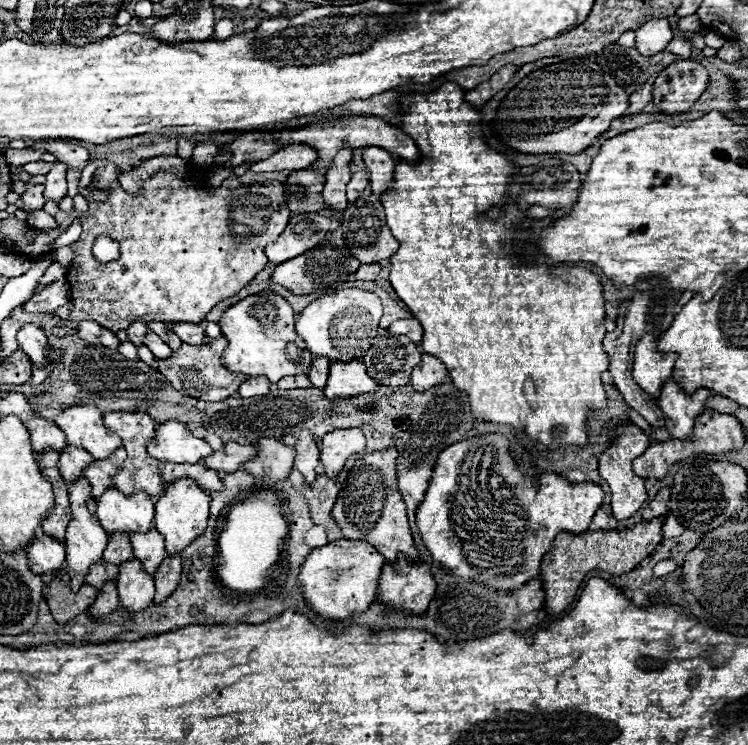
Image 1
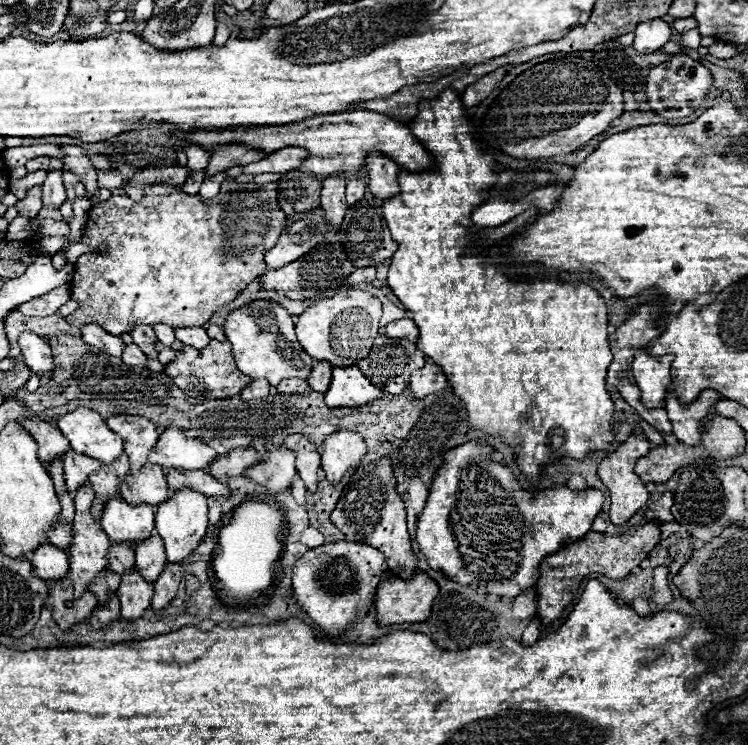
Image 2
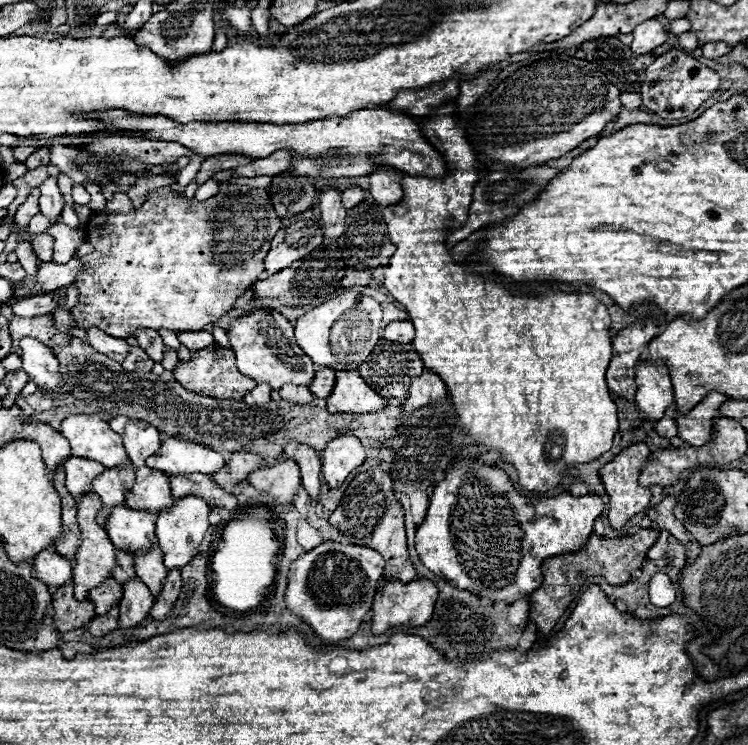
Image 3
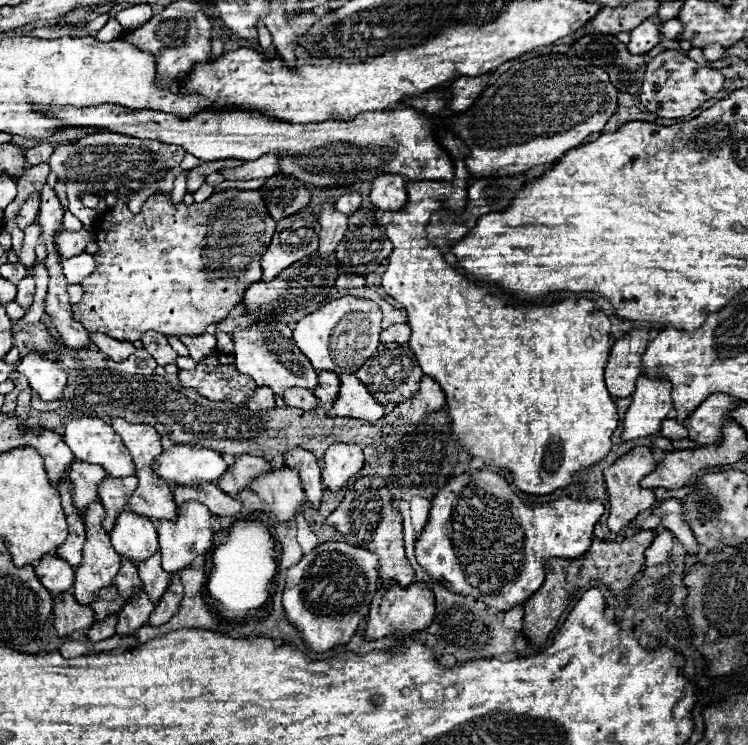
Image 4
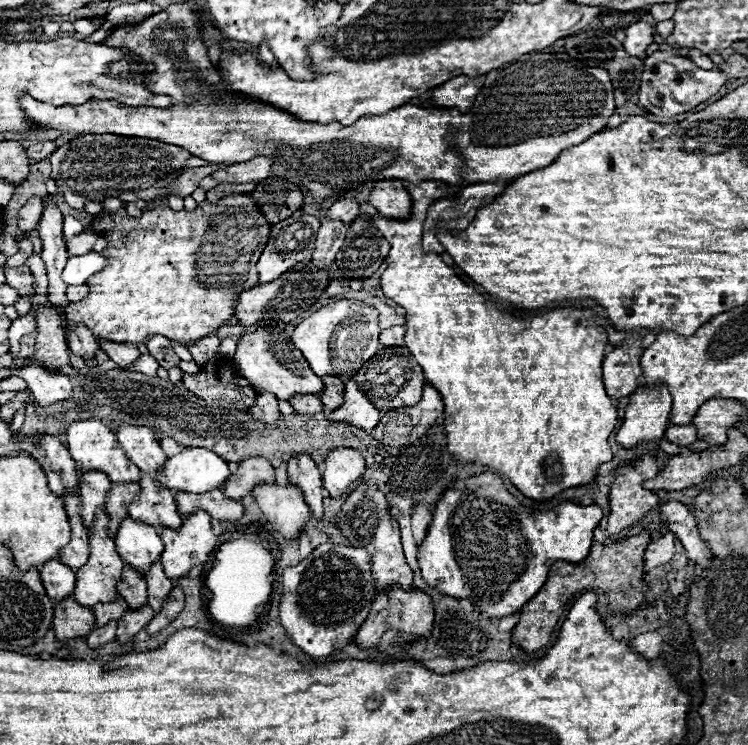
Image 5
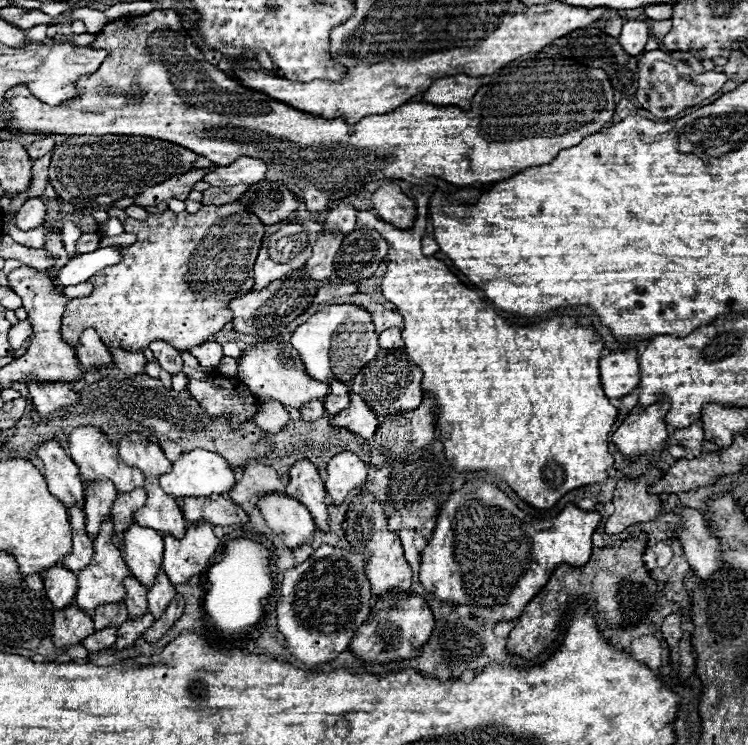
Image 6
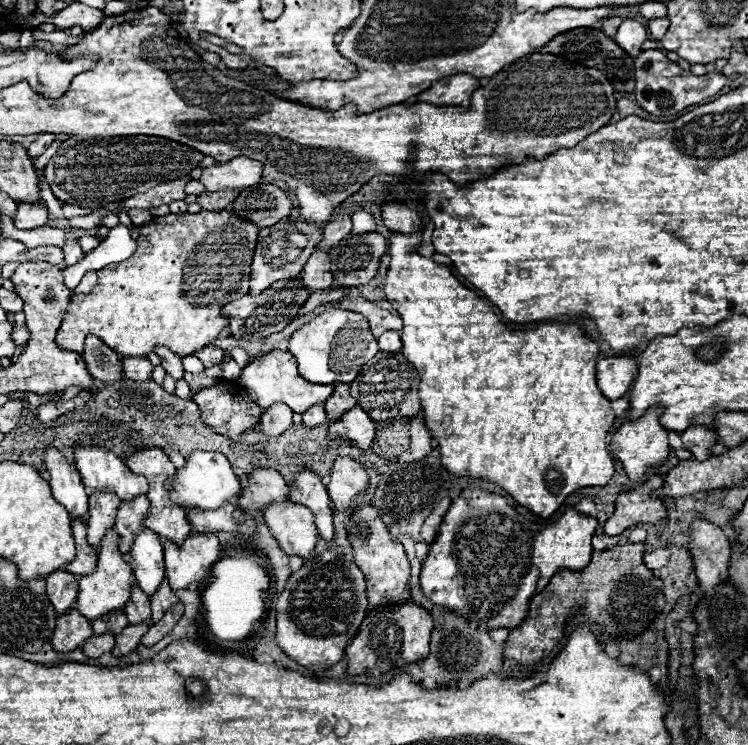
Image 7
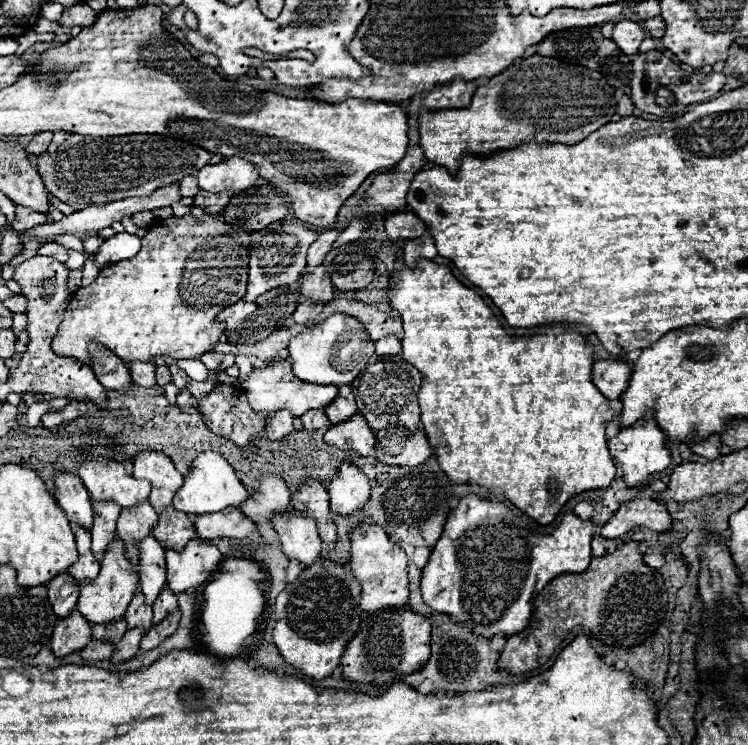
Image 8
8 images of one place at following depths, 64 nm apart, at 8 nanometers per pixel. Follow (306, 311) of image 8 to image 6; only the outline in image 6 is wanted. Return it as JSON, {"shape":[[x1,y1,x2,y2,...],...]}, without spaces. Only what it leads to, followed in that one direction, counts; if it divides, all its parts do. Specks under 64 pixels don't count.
{"shape":[[328,282,318,290,318,294,314,298,314,304,324,304,328,300,334,300,338,296,350,296,354,292,358,292,358,284,334,284,334,282]]}

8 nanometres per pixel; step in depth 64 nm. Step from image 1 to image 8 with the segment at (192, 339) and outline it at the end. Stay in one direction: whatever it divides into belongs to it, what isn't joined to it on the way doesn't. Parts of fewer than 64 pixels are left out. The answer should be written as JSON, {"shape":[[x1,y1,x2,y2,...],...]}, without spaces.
{"shape":[[210,350,210,352,204,352,204,354,200,356,200,360,206,364,206,368,208,368,208,370,214,370,214,368,218,368,218,366,220,366,222,356,224,356,224,354]]}

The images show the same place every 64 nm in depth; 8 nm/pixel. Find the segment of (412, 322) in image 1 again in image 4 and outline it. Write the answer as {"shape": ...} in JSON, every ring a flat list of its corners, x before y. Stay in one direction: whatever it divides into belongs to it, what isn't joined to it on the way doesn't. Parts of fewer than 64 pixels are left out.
{"shape":[[392,324,390,328,382,330,382,342,408,342,410,340,410,326,408,324]]}

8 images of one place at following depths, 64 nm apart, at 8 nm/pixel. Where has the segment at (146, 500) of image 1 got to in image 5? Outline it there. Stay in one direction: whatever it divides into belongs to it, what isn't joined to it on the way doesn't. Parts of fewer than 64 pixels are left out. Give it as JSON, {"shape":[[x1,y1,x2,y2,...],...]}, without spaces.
{"shape":[[130,516,122,520,114,542,122,560,140,574,146,572,146,568,150,568,150,564,162,554,162,540,156,528,152,524,132,520]]}

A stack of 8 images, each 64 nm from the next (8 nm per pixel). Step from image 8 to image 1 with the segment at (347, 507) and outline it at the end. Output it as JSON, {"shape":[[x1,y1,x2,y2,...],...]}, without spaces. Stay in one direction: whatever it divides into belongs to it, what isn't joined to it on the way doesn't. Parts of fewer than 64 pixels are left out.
{"shape":[[360,428,328,432,322,438,322,446,320,446,320,462,322,462,324,474,330,478,338,476,346,460,354,454,362,454,364,446,366,446,366,440]]}

